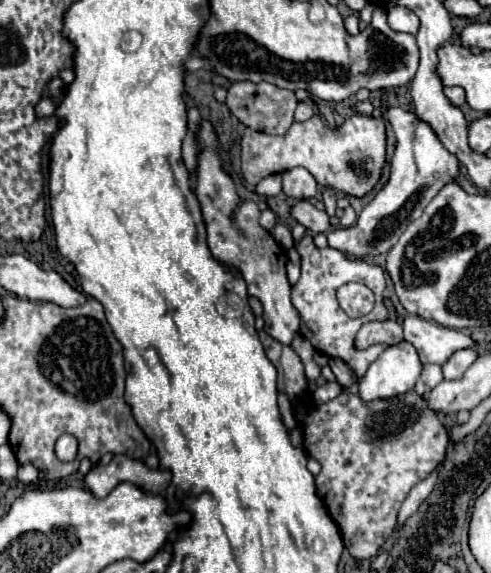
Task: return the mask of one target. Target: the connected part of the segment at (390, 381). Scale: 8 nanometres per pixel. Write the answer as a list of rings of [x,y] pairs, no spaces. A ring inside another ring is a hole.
[[[402,340],[396,346],[388,346],[376,362],[370,364],[360,384],[360,398],[370,402],[376,398],[392,398],[414,388],[422,372],[422,362],[416,348]]]

